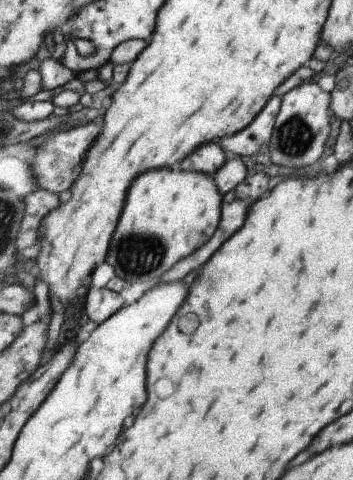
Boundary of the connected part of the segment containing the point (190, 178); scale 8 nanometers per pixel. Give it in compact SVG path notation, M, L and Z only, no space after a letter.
M169 168L163 170L147 170L133 178L131 188L127 188L127 196L121 208L121 216L117 218L115 232L111 236L105 262L115 270L115 276L127 282L160 282L160 276L168 272L171 266L196 248L203 246L215 232L221 218L222 196L215 186L212 175L207 173L191 174L191 172L175 172Z

